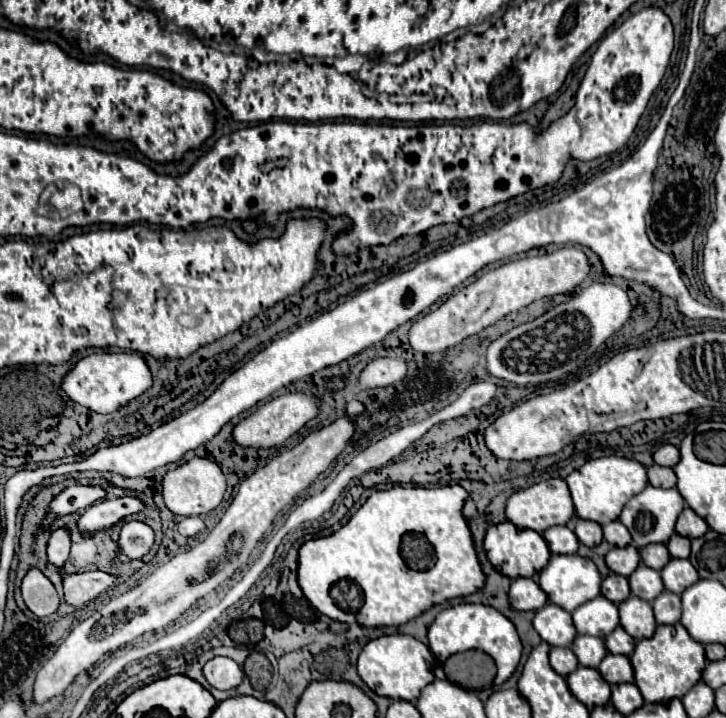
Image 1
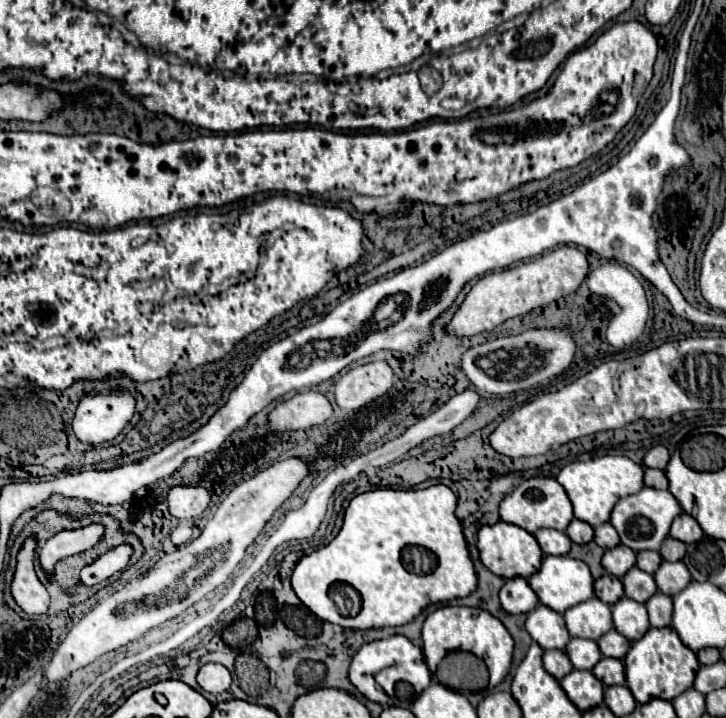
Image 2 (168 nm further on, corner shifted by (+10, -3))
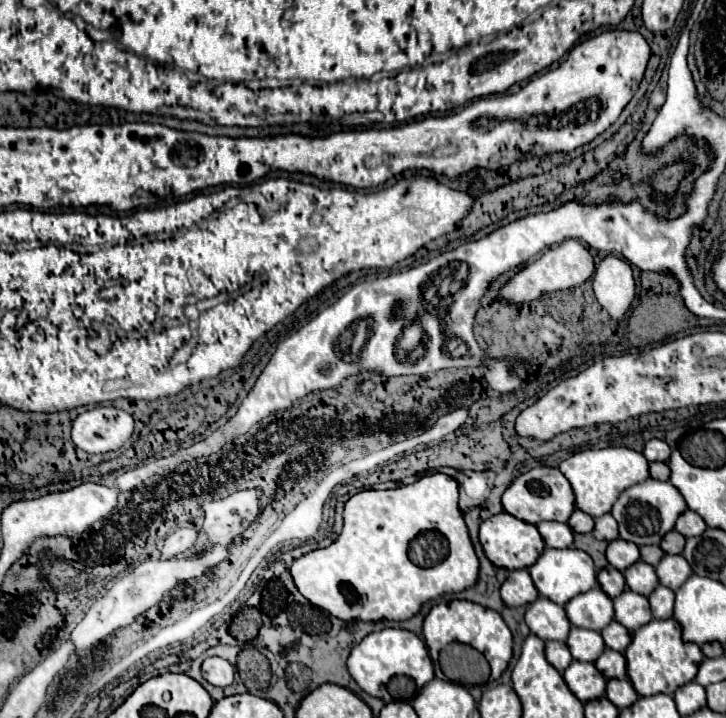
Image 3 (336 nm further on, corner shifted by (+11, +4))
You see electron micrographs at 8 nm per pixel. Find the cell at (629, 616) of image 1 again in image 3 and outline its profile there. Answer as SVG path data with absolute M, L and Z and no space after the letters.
M626 588L620 596L614 598L614 618L630 632L638 630L652 620L648 598Z

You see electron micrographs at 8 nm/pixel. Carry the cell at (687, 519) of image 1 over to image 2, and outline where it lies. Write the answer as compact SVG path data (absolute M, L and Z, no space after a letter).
M681 513L675 517L675 521L671 525L671 537L679 539L683 543L693 543L703 537L703 529L697 525L697 521L693 517L689 517L687 513Z

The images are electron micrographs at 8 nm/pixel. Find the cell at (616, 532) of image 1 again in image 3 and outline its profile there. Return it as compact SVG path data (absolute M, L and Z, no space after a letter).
M604 514L600 518L594 518L594 522L596 522L594 524L594 536L598 540L610 542L610 540L616 540L618 538L618 524L612 518L612 514Z

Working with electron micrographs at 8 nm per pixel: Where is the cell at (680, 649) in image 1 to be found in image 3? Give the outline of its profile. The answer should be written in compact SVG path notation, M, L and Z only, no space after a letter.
M674 618L650 620L646 626L636 630L624 656L628 666L628 678L640 696L674 694L676 688L694 680L696 670L704 658L698 644L682 640L680 624Z

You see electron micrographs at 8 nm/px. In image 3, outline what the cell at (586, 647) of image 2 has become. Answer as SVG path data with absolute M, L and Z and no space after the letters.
M572 628L566 640L572 656L580 662L596 662L596 658L604 652L604 640L600 632L586 630L586 628Z

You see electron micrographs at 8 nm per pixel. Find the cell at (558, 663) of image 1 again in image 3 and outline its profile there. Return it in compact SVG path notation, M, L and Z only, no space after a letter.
M546 642L546 660L560 672L572 662L572 654L564 642Z

